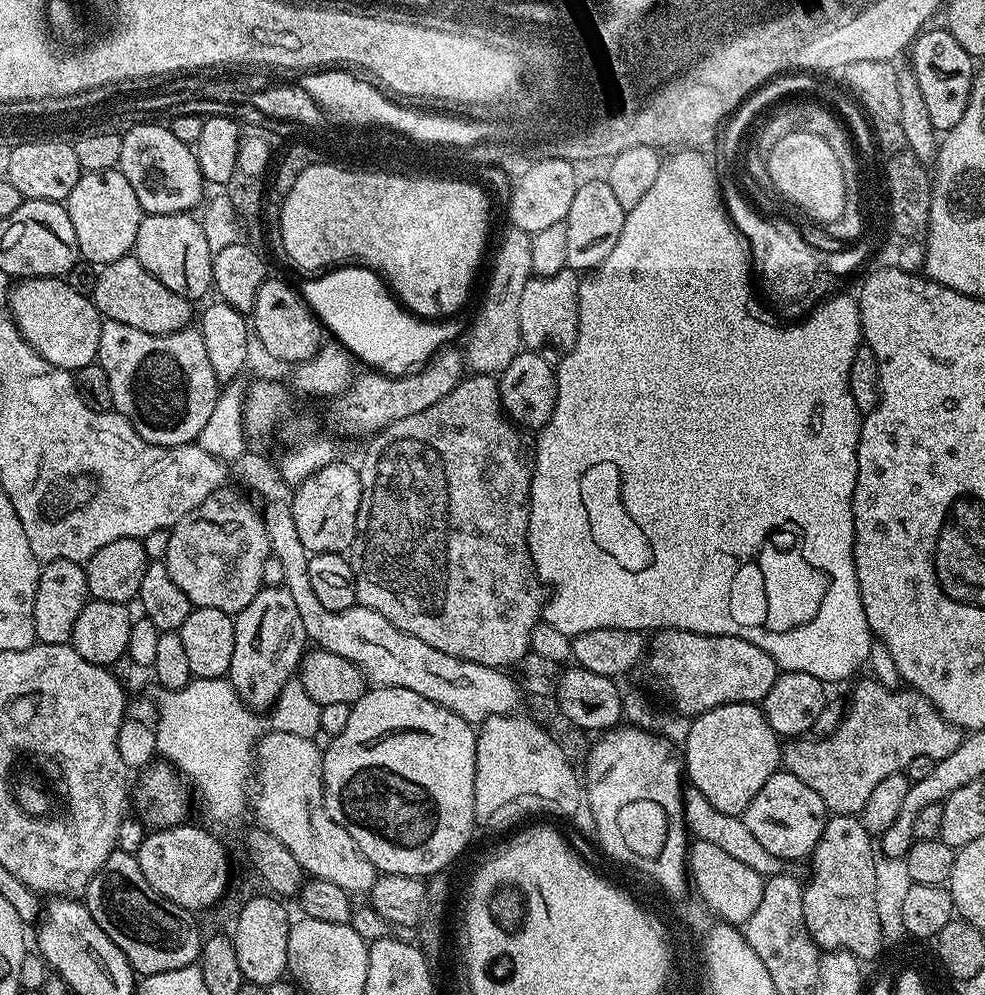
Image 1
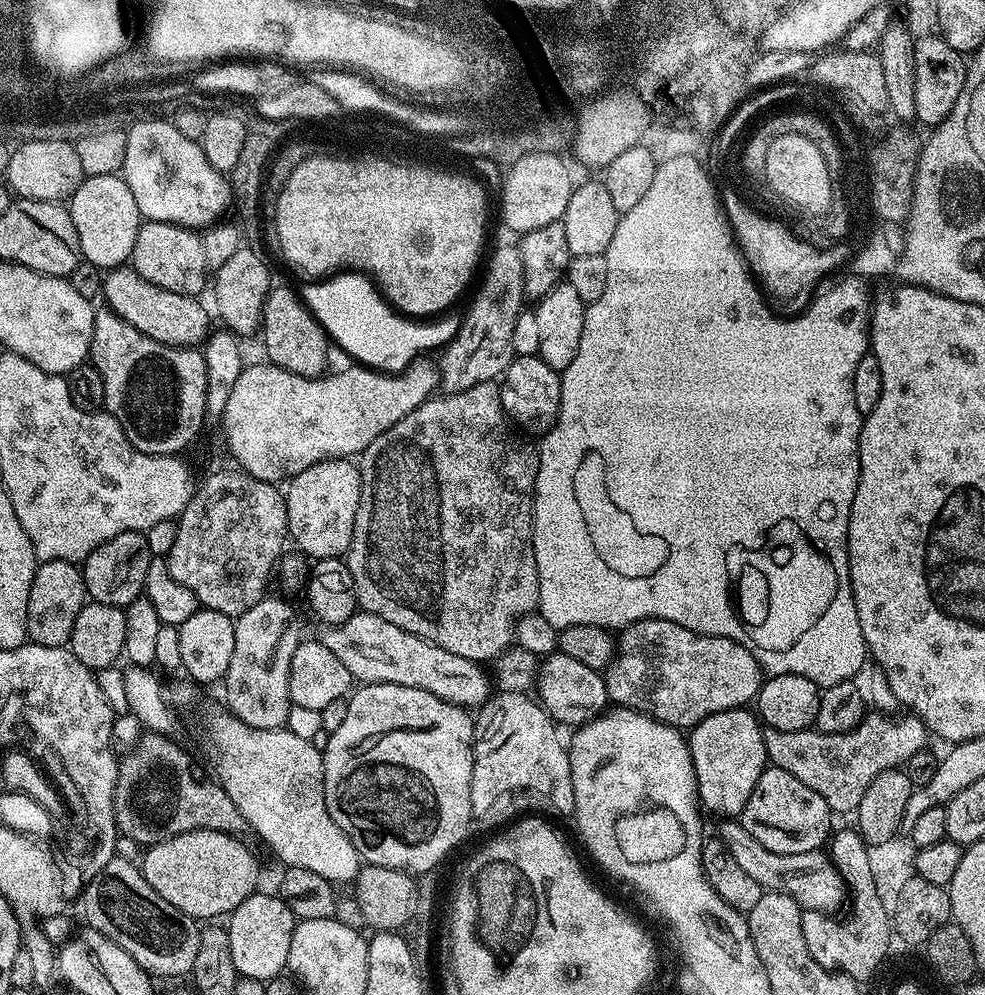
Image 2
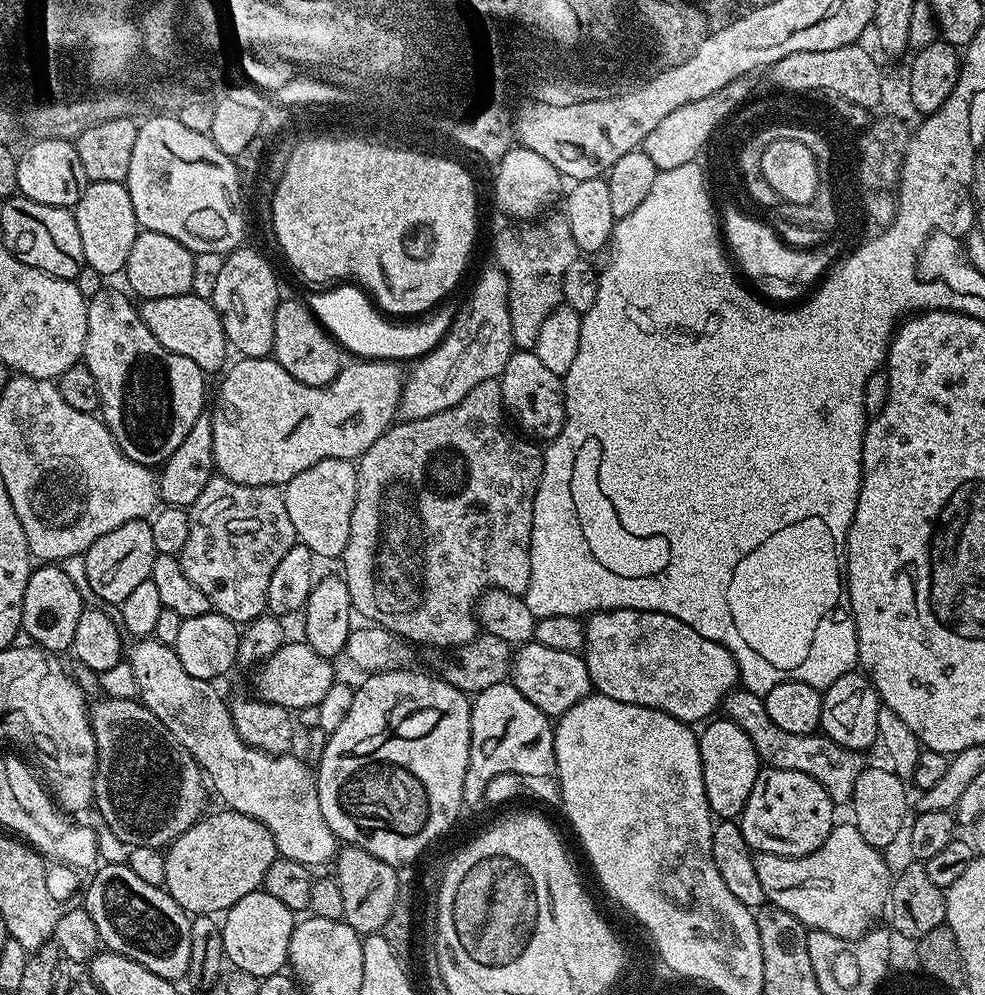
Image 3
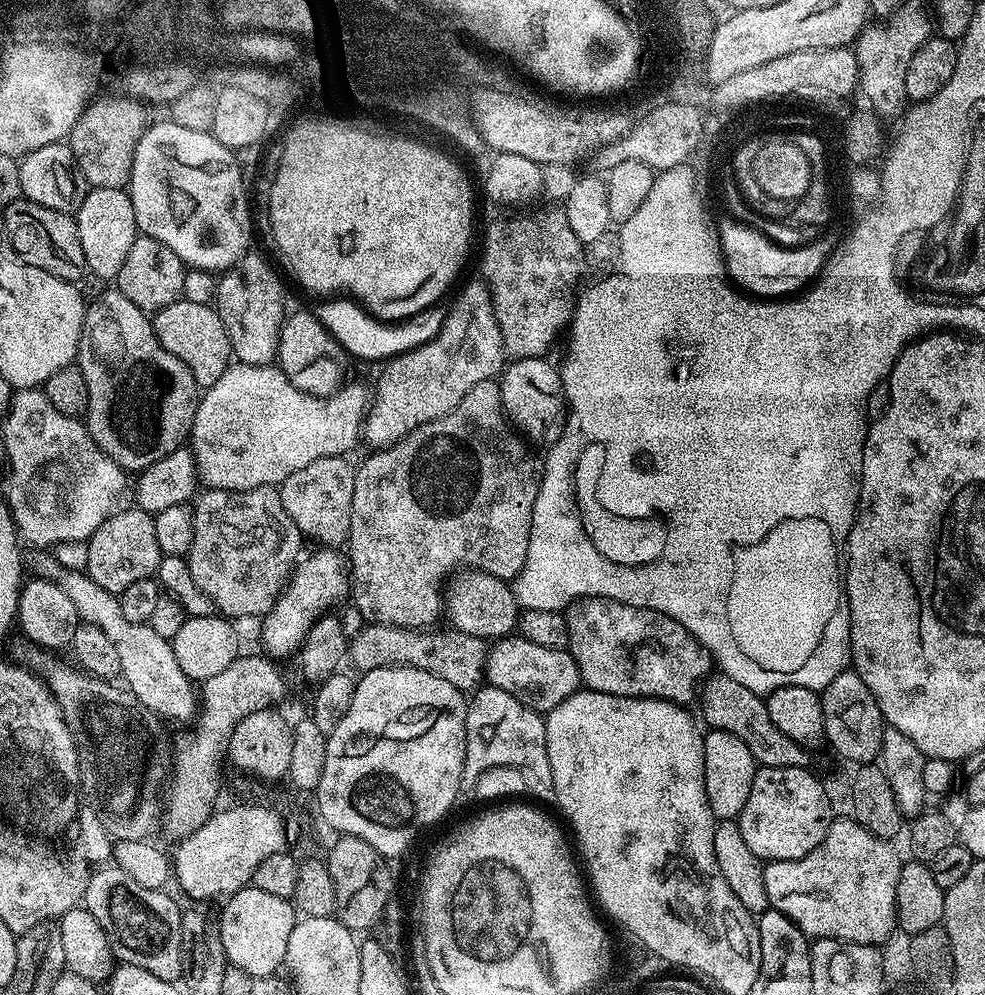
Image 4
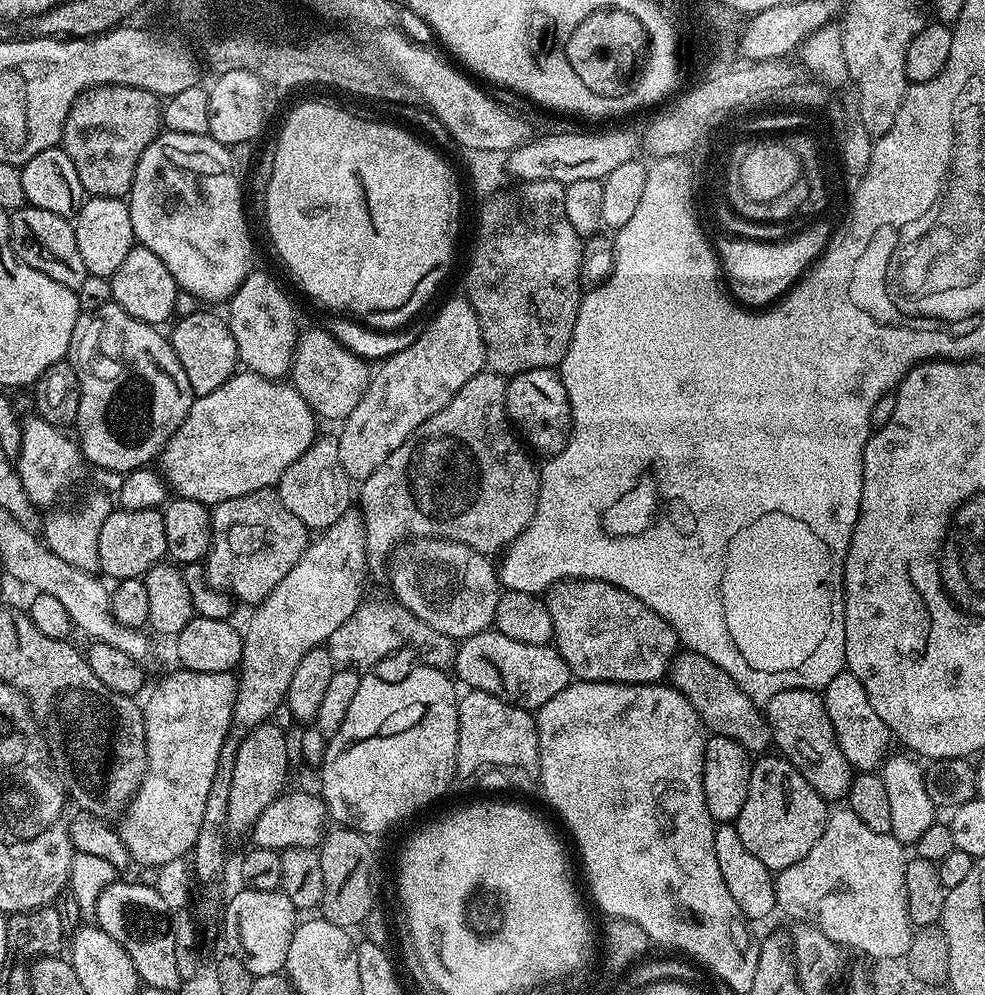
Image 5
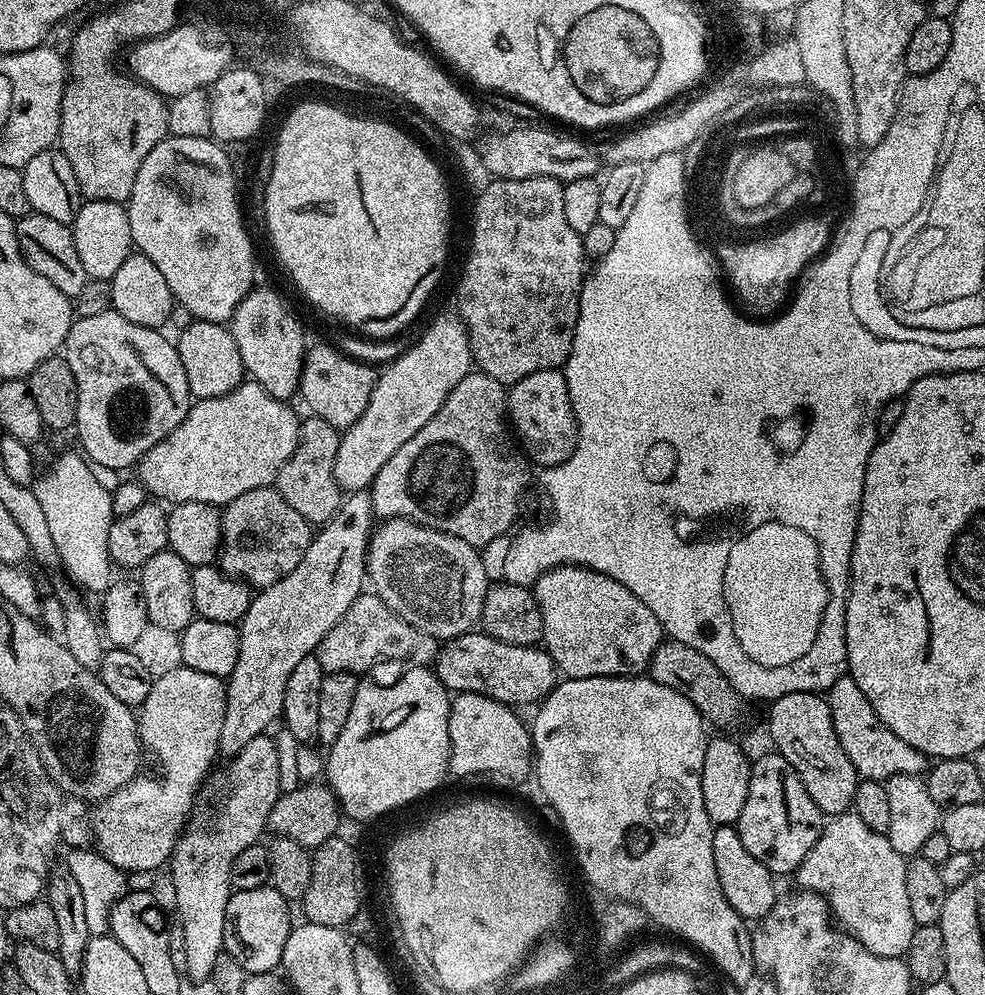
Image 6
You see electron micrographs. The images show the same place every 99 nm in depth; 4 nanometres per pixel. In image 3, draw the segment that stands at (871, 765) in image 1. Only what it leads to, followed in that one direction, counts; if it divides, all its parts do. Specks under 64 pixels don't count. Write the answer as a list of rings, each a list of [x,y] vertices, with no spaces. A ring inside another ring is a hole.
[[[740,686],[724,697],[722,712],[727,719],[732,720],[754,742],[754,750],[760,756],[761,765],[782,770],[798,770],[826,790],[830,794],[833,805],[847,805],[854,794],[854,784],[858,776],[866,767],[865,757],[859,752],[850,750],[846,746],[838,746],[830,737],[823,734],[786,734],[782,726],[777,726],[770,714],[766,714],[766,706],[761,697],[755,696],[747,688]]]

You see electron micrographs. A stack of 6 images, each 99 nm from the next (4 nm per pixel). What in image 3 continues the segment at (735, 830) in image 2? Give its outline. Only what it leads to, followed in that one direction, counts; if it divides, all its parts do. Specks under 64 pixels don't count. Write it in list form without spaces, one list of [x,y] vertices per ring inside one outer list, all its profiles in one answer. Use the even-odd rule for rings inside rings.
[[[852,822],[837,823],[822,842],[818,850],[805,856],[779,856],[778,854],[755,853],[752,857],[754,871],[758,874],[758,882],[762,886],[762,894],[767,903],[786,910],[786,914],[794,914],[805,929],[814,932],[834,934],[838,938],[856,940],[877,927],[876,920],[885,915],[888,907],[888,893],[892,891],[893,873],[888,873],[888,864],[884,861],[885,853],[879,848],[870,846]]]

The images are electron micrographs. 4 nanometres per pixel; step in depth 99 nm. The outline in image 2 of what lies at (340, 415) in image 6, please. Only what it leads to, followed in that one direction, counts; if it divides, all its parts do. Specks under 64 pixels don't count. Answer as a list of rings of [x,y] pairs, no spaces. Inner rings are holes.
[[[273,287],[264,303],[262,337],[264,352],[269,361],[282,370],[299,376],[323,376],[328,364],[328,344],[330,337],[324,327],[316,321],[316,315],[304,303],[301,293],[292,288]]]

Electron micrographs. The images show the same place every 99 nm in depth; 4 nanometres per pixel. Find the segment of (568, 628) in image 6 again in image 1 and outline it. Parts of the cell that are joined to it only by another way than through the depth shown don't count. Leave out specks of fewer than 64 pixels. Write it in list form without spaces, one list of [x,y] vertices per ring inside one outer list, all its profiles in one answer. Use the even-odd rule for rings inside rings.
[[[661,628],[651,637],[642,661],[644,676],[648,684],[660,696],[665,696],[682,715],[687,718],[701,716],[706,710],[723,704],[756,704],[770,694],[778,669],[774,658],[766,654],[754,642],[746,642],[737,636],[707,636],[697,632],[687,632],[677,628]]]

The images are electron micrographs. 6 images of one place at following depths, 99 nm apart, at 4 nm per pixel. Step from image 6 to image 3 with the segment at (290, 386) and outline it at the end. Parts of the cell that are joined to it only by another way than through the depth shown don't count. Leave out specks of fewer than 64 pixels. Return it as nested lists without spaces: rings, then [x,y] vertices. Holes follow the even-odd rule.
[[[241,246],[224,256],[224,265],[218,277],[211,301],[216,307],[222,330],[229,345],[240,351],[241,357],[268,356],[274,342],[274,314],[281,302],[280,284],[272,264],[260,252]]]

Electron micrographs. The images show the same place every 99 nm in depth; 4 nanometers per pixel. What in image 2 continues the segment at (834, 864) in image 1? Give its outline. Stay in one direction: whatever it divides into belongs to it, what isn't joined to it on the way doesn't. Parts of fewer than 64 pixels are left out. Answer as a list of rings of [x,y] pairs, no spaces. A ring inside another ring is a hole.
[[[851,827],[838,832],[831,837],[830,855],[850,893],[852,917],[842,924],[838,920],[832,920],[836,918],[823,912],[805,911],[802,915],[802,934],[806,938],[806,950],[810,950],[810,958],[814,958],[818,966],[846,974],[851,979],[854,975],[872,974],[889,959],[888,947],[891,946],[892,940],[894,941],[894,929],[890,919],[890,909],[882,906],[877,887],[874,886],[867,853],[869,846],[860,837],[860,833]]]

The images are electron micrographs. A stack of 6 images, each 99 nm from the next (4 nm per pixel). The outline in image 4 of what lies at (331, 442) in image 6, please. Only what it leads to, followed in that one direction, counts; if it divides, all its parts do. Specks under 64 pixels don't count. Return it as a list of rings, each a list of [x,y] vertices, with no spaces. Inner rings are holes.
[[[323,456],[310,466],[302,466],[279,485],[282,506],[294,518],[301,537],[317,540],[320,546],[340,546],[348,539],[350,514],[354,502],[356,468],[347,464],[344,456]],[[340,544],[340,545],[336,545]]]

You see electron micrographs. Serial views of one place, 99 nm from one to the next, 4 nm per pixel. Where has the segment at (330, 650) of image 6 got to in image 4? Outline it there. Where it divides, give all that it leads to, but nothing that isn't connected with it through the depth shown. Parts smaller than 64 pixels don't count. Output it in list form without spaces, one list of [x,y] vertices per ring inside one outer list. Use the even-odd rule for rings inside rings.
[[[368,624],[357,636],[353,635],[351,637],[347,659],[352,660],[353,666],[351,665],[351,667],[360,674],[375,668],[407,666],[409,668],[421,668],[430,674],[438,674],[442,678],[446,678],[446,682],[450,682],[450,686],[455,688],[461,690],[475,689],[484,680],[485,641],[474,634],[466,634],[455,630],[447,630],[448,632],[432,631],[436,630],[429,630],[427,627],[399,628],[398,626],[386,626],[385,624]]]

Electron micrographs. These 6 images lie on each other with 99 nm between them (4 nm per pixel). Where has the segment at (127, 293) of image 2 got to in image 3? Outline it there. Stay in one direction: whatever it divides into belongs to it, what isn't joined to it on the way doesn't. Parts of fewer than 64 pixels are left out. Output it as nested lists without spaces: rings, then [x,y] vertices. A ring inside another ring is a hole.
[[[187,292],[174,298],[143,301],[139,309],[142,322],[146,322],[150,334],[154,334],[154,338],[158,338],[166,350],[182,354],[182,358],[190,358],[190,362],[194,362],[194,366],[206,374],[219,373],[225,367],[224,359],[230,353],[230,345],[211,300],[203,300]]]

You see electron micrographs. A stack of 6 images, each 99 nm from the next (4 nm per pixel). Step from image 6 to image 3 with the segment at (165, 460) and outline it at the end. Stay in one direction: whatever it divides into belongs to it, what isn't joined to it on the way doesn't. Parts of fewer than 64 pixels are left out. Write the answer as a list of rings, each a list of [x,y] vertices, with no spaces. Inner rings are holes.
[[[250,356],[237,361],[232,369],[229,367],[223,373],[216,405],[210,408],[214,434],[212,463],[215,471],[230,482],[246,486],[283,486],[290,478],[302,474],[302,470],[310,470],[314,462],[326,458],[355,461],[374,446],[376,439],[397,417],[404,376],[395,363],[371,358],[352,362],[356,364],[345,363],[331,382],[319,388],[298,382],[298,378],[291,376],[275,358]]]

